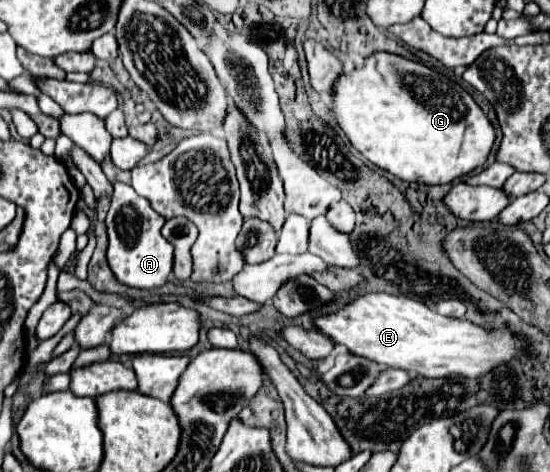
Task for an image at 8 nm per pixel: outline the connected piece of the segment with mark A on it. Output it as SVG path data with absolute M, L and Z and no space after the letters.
M112 182L114 194L112 204L106 216L106 228L108 228L108 250L106 260L114 274L114 278L130 288L138 290L156 290L162 288L168 282L168 276L172 272L172 244L168 244L160 230L164 226L164 218L152 210L148 200L138 196L130 184L124 182Z

